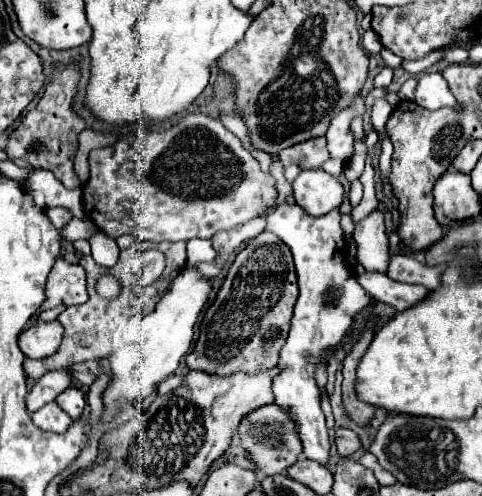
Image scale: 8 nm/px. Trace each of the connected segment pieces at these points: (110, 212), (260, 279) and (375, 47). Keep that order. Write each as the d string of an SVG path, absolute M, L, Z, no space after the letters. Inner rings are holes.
M201 111L195 113L187 113L179 119L177 125L165 129L165 131L151 131L151 129L139 129L139 131L131 131L127 137L119 139L115 145L111 147L103 147L103 149L93 149L89 153L89 165L91 165L91 177L87 181L87 185L83 187L83 207L87 217L109 237L117 239L125 233L143 239L143 241L153 241L153 243L161 243L161 241L189 241L195 237L201 239L211 239L217 231L223 229L235 229L239 225L243 225L245 221L249 221L251 217L263 213L265 209L273 209L275 207L275 199L277 199L277 189L275 189L275 179L269 173L263 173L257 159L241 145L241 141L223 127L223 123L219 119L213 119Z
M263 231L235 257L215 303L207 309L193 355L185 357L189 369L231 375L237 371L257 373L275 367L289 333L295 301L297 275L291 251L279 237Z
M369 29L369 31L365 31L365 33L363 33L363 47L365 47L365 51L369 51L369 53L373 55L373 53L379 53L383 45L381 45L381 41L379 41L377 33Z

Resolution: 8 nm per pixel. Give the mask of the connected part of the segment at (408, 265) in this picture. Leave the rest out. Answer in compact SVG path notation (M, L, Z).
M393 253L389 257L389 267L387 267L387 275L395 281L401 283L417 283L417 285L425 285L427 289L437 289L441 285L441 275L445 271L447 265L435 265L429 267L425 263L419 263L417 259L409 257L409 255L401 255L401 253Z

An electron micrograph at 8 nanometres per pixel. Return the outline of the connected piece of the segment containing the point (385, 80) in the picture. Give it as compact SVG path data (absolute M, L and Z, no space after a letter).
M384 66L381 72L374 79L374 87L376 88L386 88L389 86L393 80L393 69L390 67Z

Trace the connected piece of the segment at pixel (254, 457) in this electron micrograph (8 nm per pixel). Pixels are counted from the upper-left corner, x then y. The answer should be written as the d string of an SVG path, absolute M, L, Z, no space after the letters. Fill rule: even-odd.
M275 403L261 405L261 409L253 409L251 413L247 413L247 417L243 417L243 421L239 423L237 433L241 437L241 447L245 451L245 457L263 475L285 473L287 467L291 467L303 451L295 421L289 417L285 409L279 409L279 405Z

